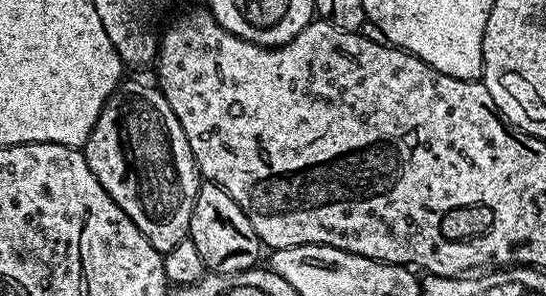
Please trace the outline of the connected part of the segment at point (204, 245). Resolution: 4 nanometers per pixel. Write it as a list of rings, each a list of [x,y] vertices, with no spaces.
[[[200,182],[199,192],[193,201],[193,217],[189,221],[188,236],[193,241],[195,251],[201,253],[204,268],[215,273],[225,271],[246,271],[256,266],[255,259],[261,252],[261,244],[249,217],[216,183]]]

